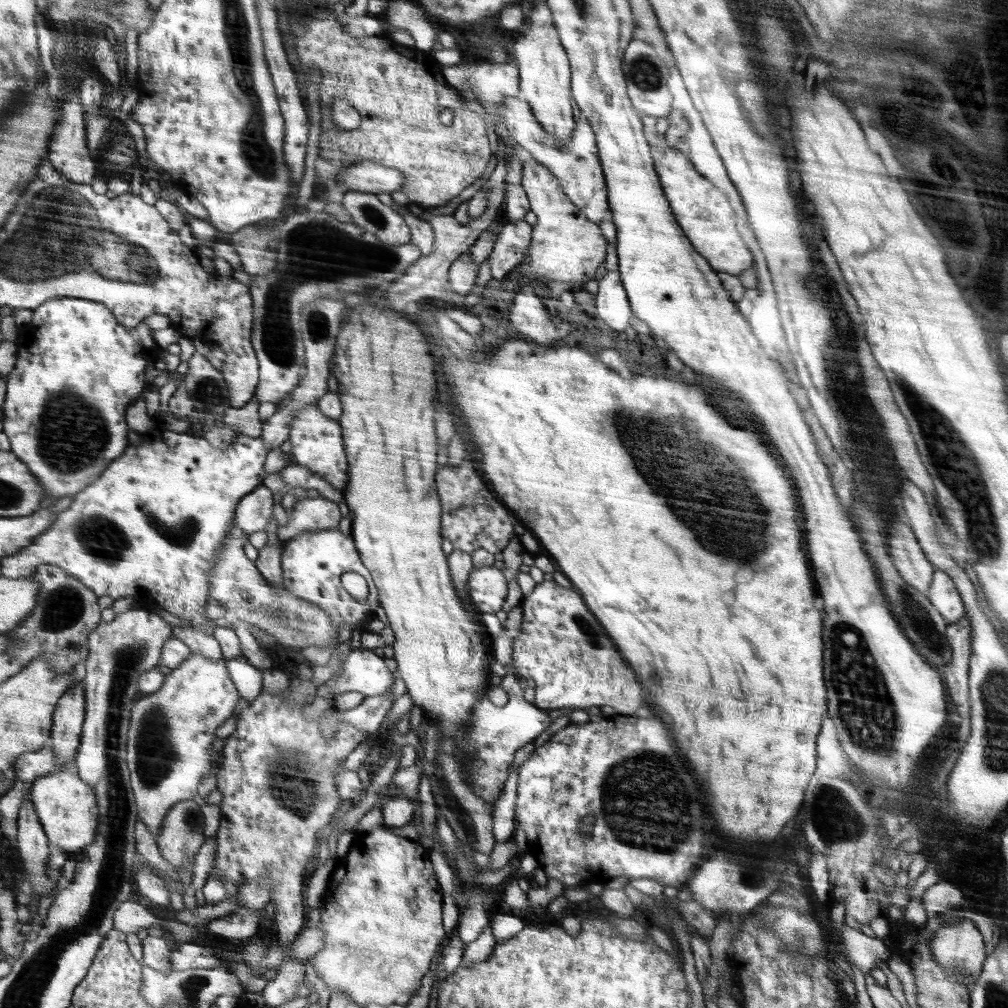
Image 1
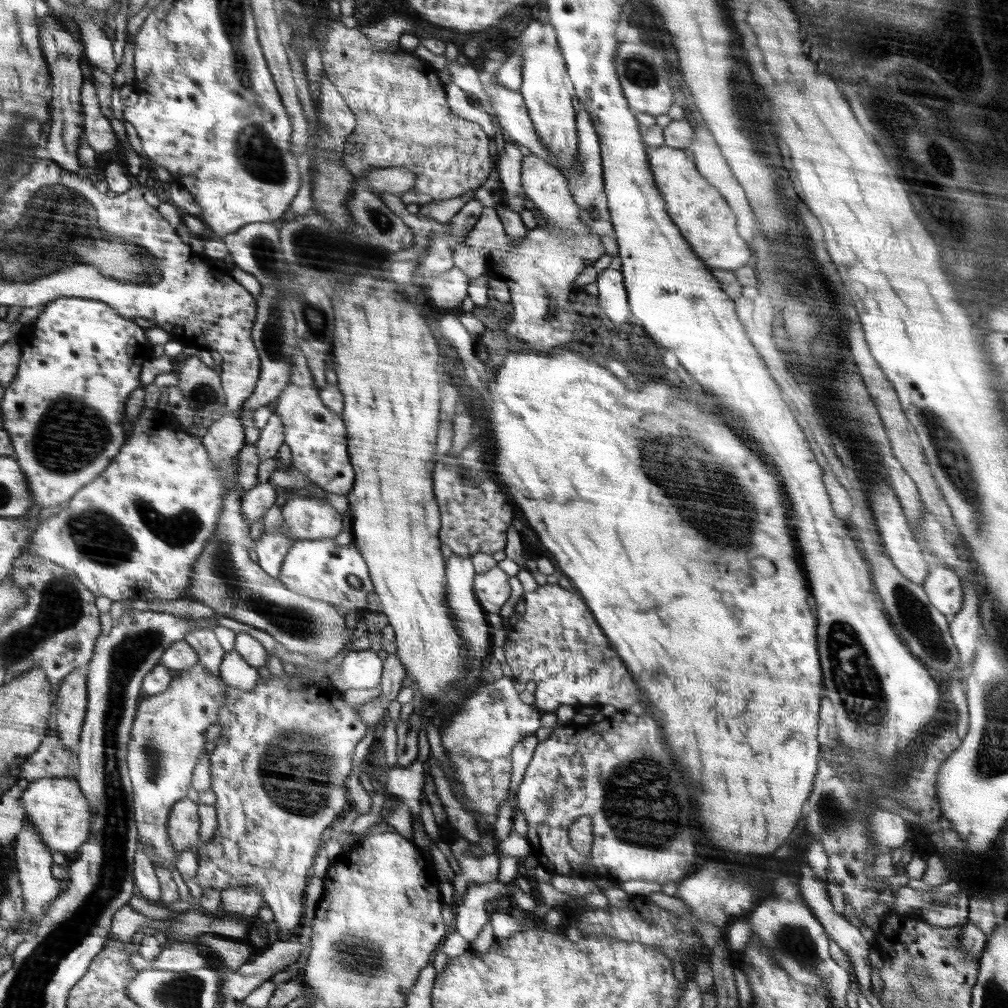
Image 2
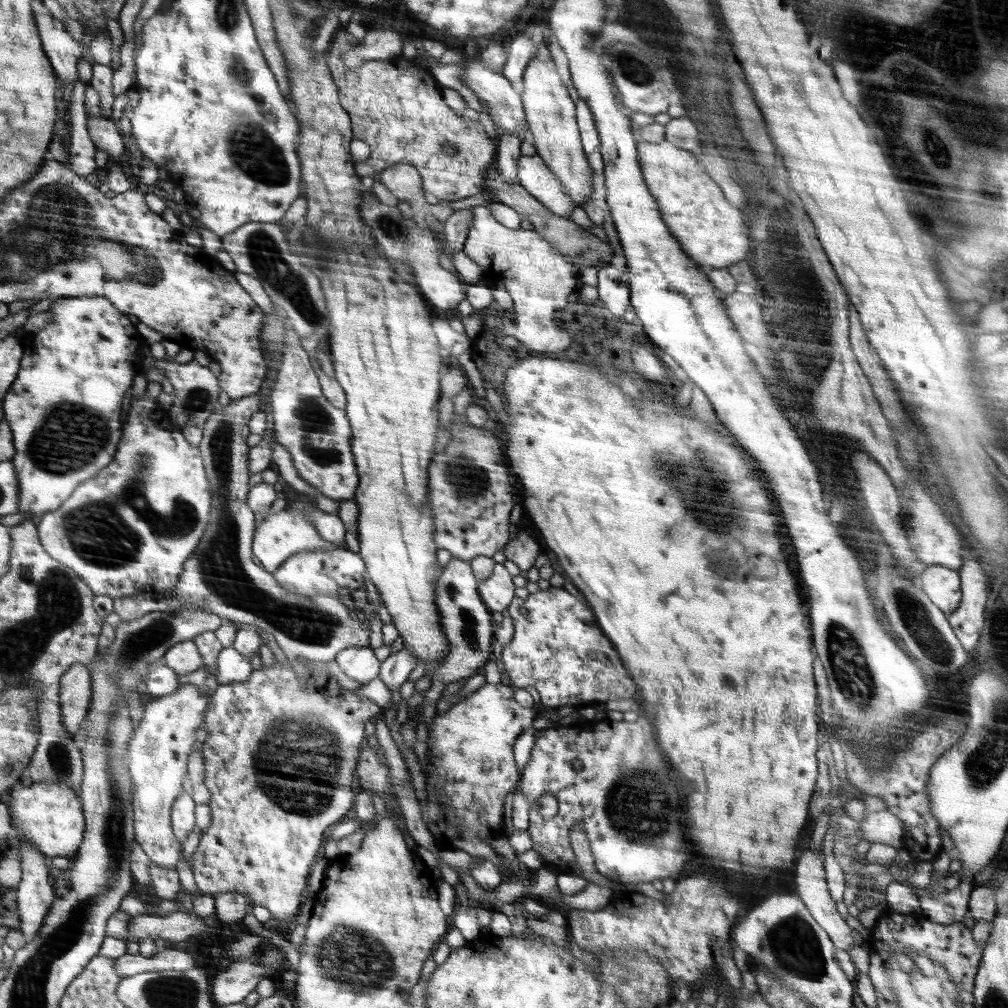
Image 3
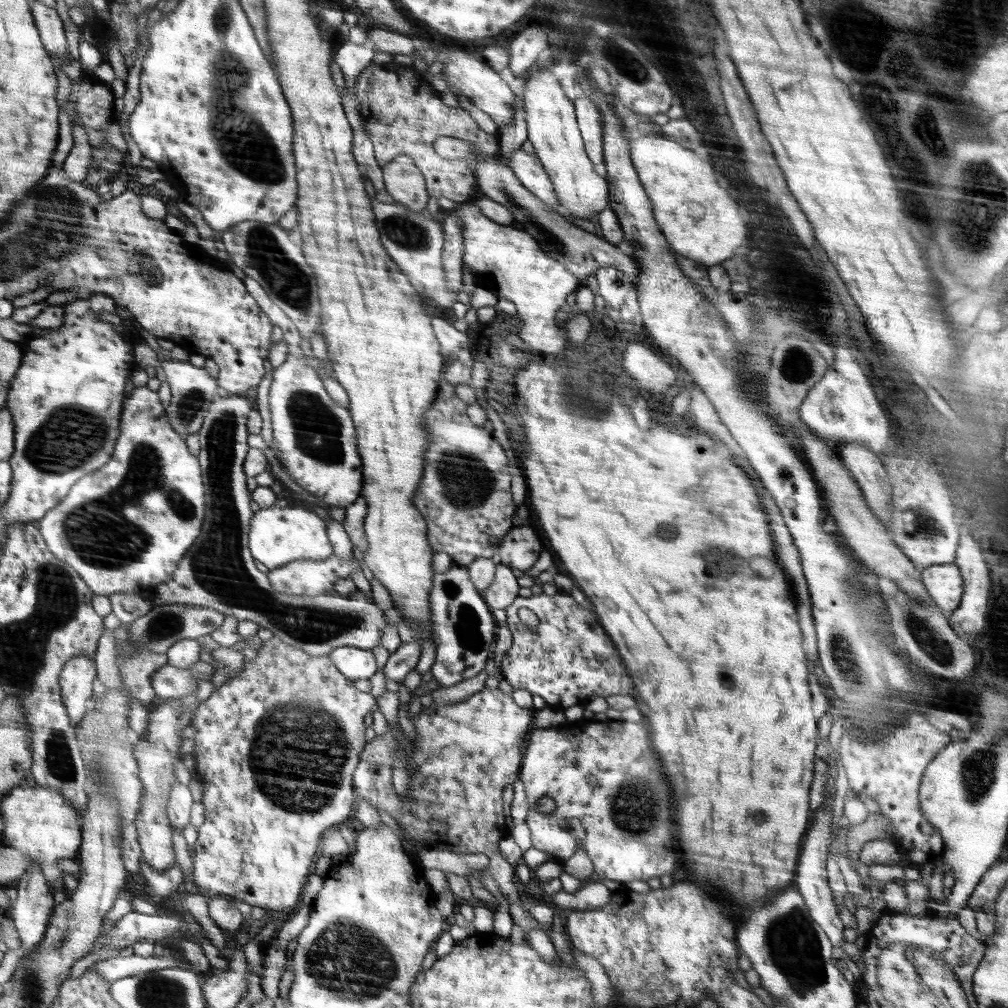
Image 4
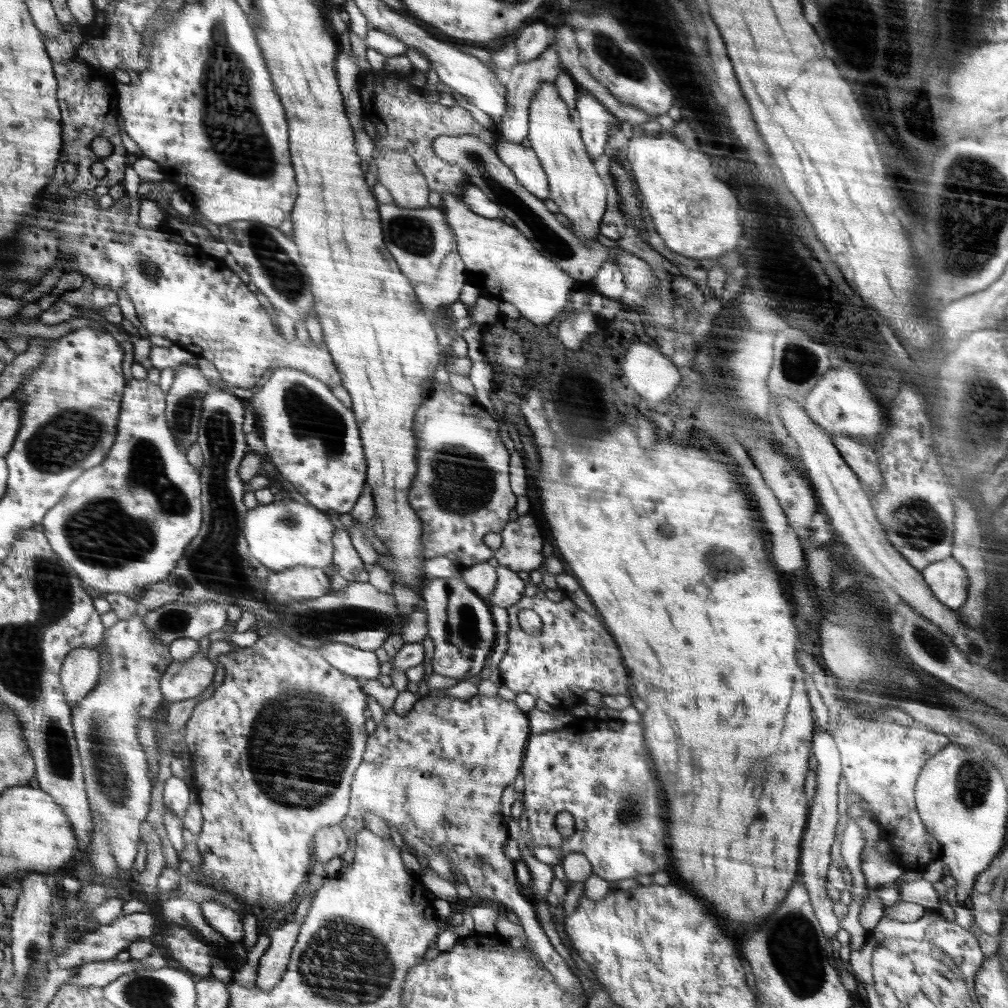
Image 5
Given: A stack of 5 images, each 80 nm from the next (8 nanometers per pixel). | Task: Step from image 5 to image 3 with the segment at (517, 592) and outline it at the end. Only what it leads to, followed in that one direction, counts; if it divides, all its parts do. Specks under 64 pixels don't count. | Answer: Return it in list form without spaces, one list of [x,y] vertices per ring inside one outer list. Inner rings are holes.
[[[496,563],[493,573],[488,579],[477,585],[478,594],[490,612],[506,611],[509,604],[514,600],[515,585],[512,577],[502,563]]]

